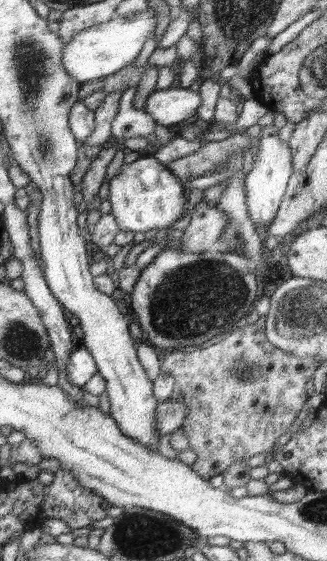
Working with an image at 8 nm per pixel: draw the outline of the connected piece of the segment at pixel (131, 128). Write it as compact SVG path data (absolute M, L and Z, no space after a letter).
M136 87L122 92L119 98L117 115L111 121L112 143L118 145L125 139L146 137L155 132L157 123L143 109L136 110L132 104Z

